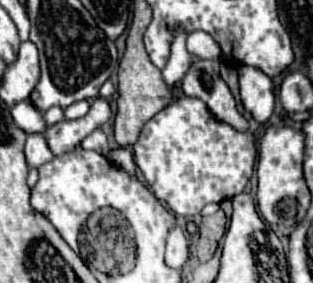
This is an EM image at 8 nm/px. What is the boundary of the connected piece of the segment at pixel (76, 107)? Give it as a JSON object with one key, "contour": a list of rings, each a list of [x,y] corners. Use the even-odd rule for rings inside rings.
{"contour":[[[81,100],[81,102],[75,102],[71,106],[65,108],[65,120],[77,120],[81,116],[85,116],[89,112],[89,102],[87,100]]]}

